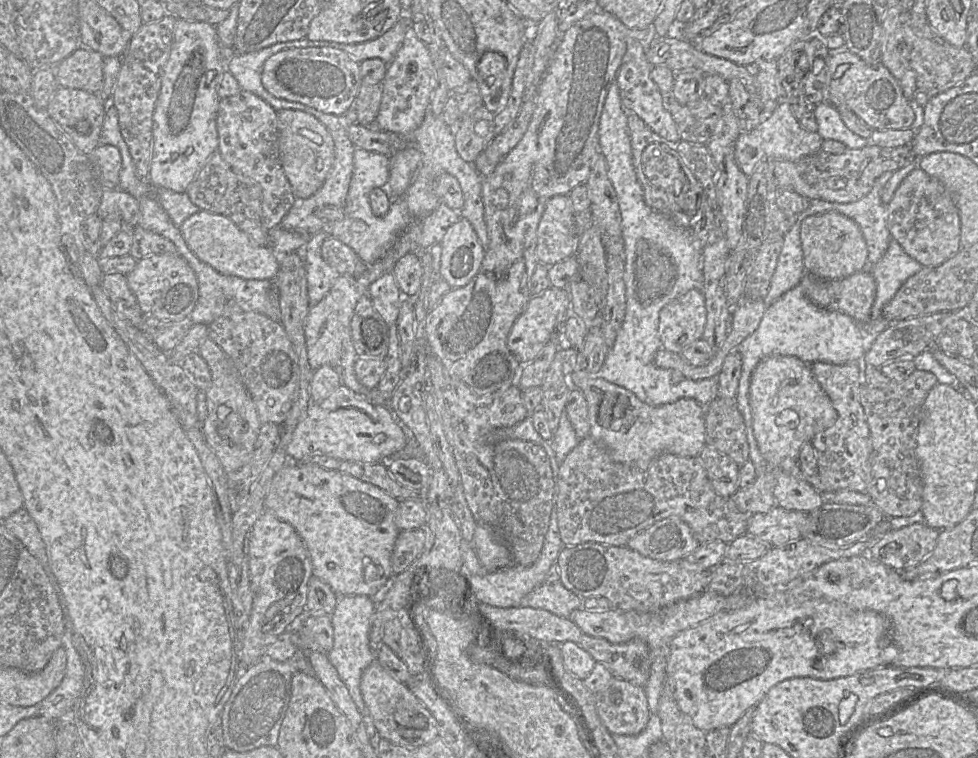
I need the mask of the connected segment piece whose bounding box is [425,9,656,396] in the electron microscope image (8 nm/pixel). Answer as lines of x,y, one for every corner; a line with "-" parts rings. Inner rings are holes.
599,9
572,25
568,30
560,35
559,41
556,43
556,51
539,85
535,101
535,108
529,122
527,131
525,132
523,138
516,145
516,147
513,148
499,162
499,164
495,167
490,175
482,178
484,220
487,227
489,245
486,250
481,267
477,274
466,286
462,288
452,288
443,296
437,306
427,315
425,324
425,332
430,350
441,360
446,370
453,377
467,384
478,395
489,395
494,392
504,390
512,384
516,385
517,383
517,378
523,365
521,365
520,361
509,350
507,346
507,338
515,321
526,308
526,305
529,301
528,282
533,275
537,265
541,264
539,263
536,256
537,228
545,210
546,204
552,197
558,195
569,195
569,193
574,188
576,188
578,185
585,183
591,172
594,158
598,153
600,153
598,130
601,114
609,88
615,80
623,56
626,53
628,42
630,40
636,40
639,41
644,46
644,48
646,48
655,37
656,32
653,27
653,23
643,29
628,28
613,14
601,11

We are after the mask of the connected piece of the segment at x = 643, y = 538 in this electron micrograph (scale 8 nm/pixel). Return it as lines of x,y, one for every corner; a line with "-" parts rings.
678,517
655,522
627,543
629,549
664,562
679,561
700,545
690,527

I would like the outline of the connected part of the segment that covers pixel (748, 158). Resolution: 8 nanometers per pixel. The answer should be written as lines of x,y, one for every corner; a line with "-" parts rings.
784,102
757,127
740,133
735,145
735,159
740,170
749,177
763,160
795,161
820,151
823,140
817,131
804,129
792,114
791,105

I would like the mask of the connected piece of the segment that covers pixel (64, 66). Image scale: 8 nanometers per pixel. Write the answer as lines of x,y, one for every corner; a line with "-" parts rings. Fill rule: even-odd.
83,45
56,66
59,86
99,94
103,85
104,57

